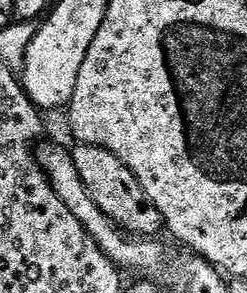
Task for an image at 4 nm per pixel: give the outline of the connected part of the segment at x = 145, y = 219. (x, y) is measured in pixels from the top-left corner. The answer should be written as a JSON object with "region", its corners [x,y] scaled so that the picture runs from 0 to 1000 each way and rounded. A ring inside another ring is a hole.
{"region":[[[308,491],[296,509],[296,556],[312,556],[312,587],[328,594],[328,625],[344,652],[368,669],[377,693],[393,693],[393,706],[449,751],[453,768],[551,816],[628,816],[648,805],[644,792],[664,792],[652,720],[636,720],[636,706],[619,706],[619,693],[599,686],[538,584],[522,584],[522,570],[506,570],[506,556],[474,543],[474,529],[409,502]]]}

